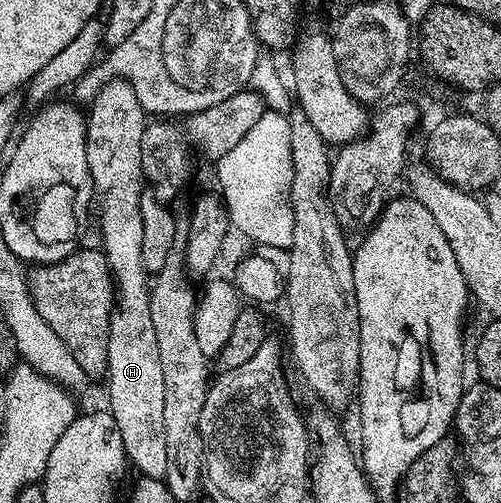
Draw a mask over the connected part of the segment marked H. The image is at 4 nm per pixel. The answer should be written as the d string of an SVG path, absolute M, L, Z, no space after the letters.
M113 78L112 81L104 83L91 99L89 110L86 110L86 121L88 131L86 132L86 164L90 168L92 177L92 194L96 202L100 205L100 238L104 241L102 253L104 259L108 262L108 268L112 272L114 279L114 306L111 316L108 318L108 361L106 363L106 375L108 374L108 403L107 409L114 416L118 424L118 432L122 432L122 444L127 461L132 462L141 470L143 477L148 480L160 480L164 478L166 472L166 428L162 424L162 408L166 405L166 384L162 380L162 356L158 356L158 336L154 332L154 320L150 320L150 276L142 268L142 212L140 211L140 196L146 190L146 175L142 168L142 136L146 125L146 115L144 109L134 96L134 88L122 78Z

